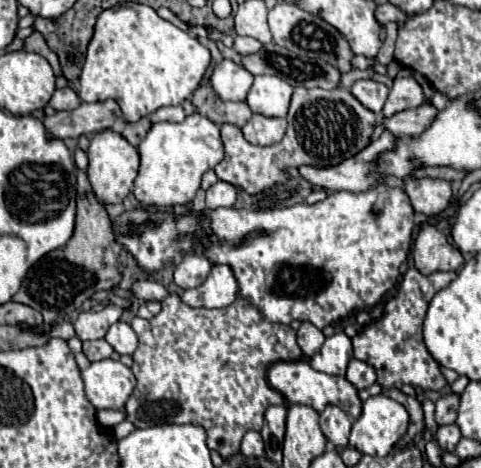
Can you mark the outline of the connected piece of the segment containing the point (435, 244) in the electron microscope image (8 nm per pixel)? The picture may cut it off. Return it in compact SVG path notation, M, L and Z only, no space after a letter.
M424 225L412 247L414 267L428 275L434 271L458 271L464 263L460 251L448 243L446 235L434 225Z

